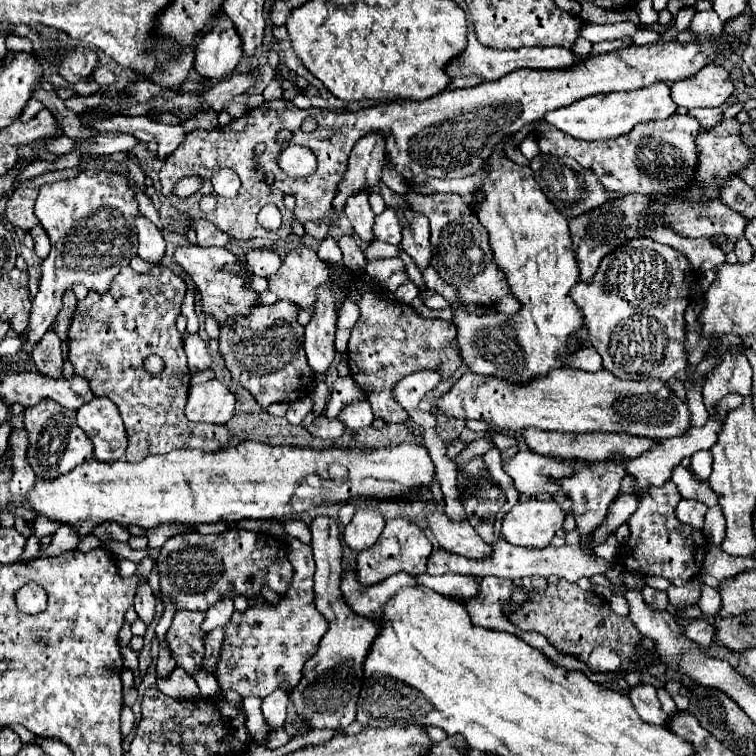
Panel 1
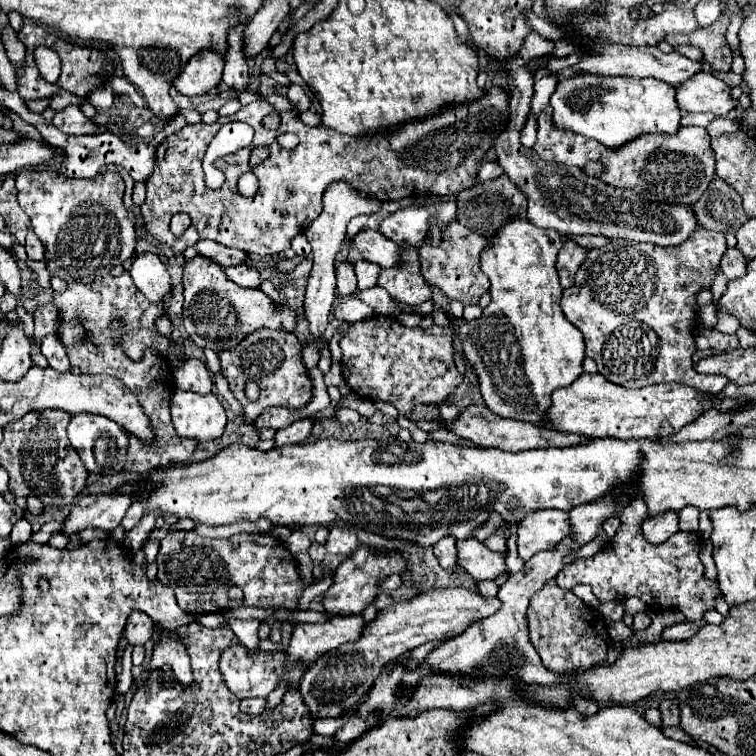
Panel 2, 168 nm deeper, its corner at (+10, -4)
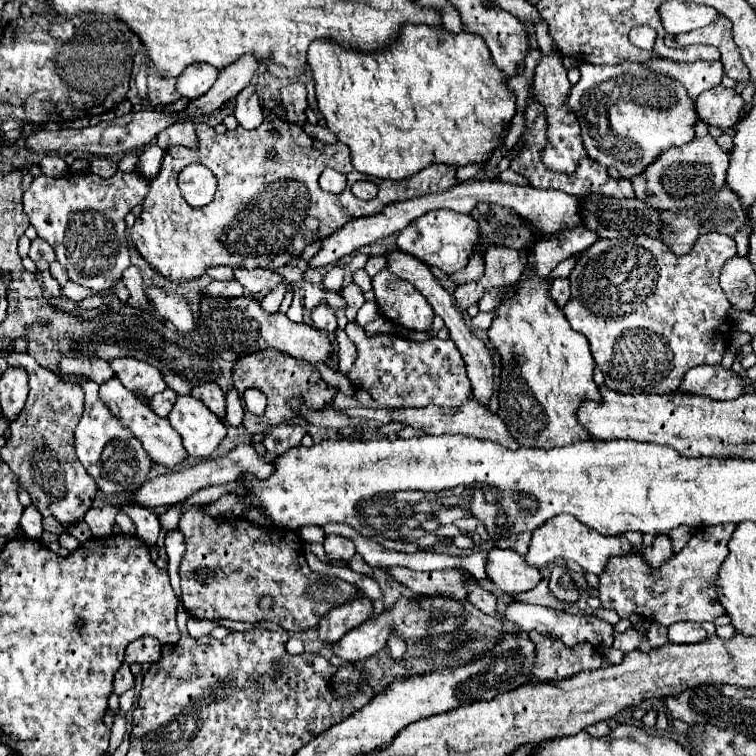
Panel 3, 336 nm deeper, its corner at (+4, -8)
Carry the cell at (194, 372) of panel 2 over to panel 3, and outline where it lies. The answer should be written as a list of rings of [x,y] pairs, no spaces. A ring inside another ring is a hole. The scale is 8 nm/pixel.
[[[216,383],[198,385],[192,391],[192,397],[200,399],[212,413],[216,413],[216,417],[224,419],[224,415],[226,415],[226,399],[224,399],[224,393],[220,391],[220,387]]]

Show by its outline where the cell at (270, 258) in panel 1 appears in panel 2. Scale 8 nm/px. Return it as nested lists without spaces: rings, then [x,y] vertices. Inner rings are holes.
[[[232,265],[226,269],[228,279],[242,287],[258,287],[260,285],[260,271],[254,265]]]

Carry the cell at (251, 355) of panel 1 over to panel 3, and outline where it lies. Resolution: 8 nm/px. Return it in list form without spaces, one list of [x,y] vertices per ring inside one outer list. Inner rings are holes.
[[[264,349],[264,351],[258,351],[254,355],[246,355],[240,361],[236,361],[232,381],[234,381],[234,387],[236,387],[238,395],[240,395],[240,399],[242,399],[244,391],[250,389],[250,387],[260,389],[268,397],[268,405],[266,405],[264,415],[258,417],[258,415],[250,413],[248,409],[244,409],[244,423],[242,425],[250,435],[266,433],[268,429],[272,429],[272,427],[276,427],[276,425],[280,425],[284,421],[294,419],[296,415],[286,407],[286,401],[292,399],[294,395],[300,395],[304,399],[304,403],[314,407],[314,409],[322,409],[324,405],[328,405],[338,395],[338,389],[330,387],[310,363],[288,357],[286,353],[280,353],[276,349]]]

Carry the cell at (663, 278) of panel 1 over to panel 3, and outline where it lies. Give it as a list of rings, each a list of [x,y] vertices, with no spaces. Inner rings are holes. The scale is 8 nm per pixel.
[[[706,233],[702,235],[692,251],[688,255],[682,255],[682,257],[676,257],[664,243],[662,239],[654,239],[654,237],[628,237],[628,239],[598,239],[594,245],[590,245],[586,251],[580,253],[578,261],[576,261],[576,267],[572,269],[572,273],[568,275],[570,279],[570,299],[568,303],[564,305],[564,315],[568,319],[568,323],[572,325],[574,331],[580,331],[582,335],[586,335],[588,343],[590,343],[590,351],[592,351],[592,357],[596,361],[596,365],[602,369],[604,377],[606,377],[606,387],[612,389],[612,391],[618,391],[618,393],[668,393],[668,391],[674,391],[678,389],[684,373],[690,369],[690,367],[696,367],[696,365],[720,365],[720,361],[726,353],[726,345],[730,343],[730,331],[732,331],[732,323],[728,319],[728,311],[730,311],[730,301],[726,299],[718,279],[720,279],[720,269],[722,265],[732,259],[736,255],[736,243],[732,237],[728,235],[722,235],[722,233]]]

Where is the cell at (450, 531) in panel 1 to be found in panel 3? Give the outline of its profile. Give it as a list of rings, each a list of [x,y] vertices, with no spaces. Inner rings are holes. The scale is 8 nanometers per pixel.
[[[492,549],[488,553],[486,575],[510,595],[530,591],[542,581],[540,571],[532,569],[532,565],[528,565],[522,555],[510,549]]]

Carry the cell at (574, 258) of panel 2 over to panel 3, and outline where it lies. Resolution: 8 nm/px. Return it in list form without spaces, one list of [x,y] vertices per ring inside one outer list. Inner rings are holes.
[[[554,279],[552,285],[550,285],[550,293],[552,293],[552,299],[558,301],[556,305],[558,305],[558,307],[564,307],[566,301],[570,299],[570,285],[568,285],[568,279]]]

